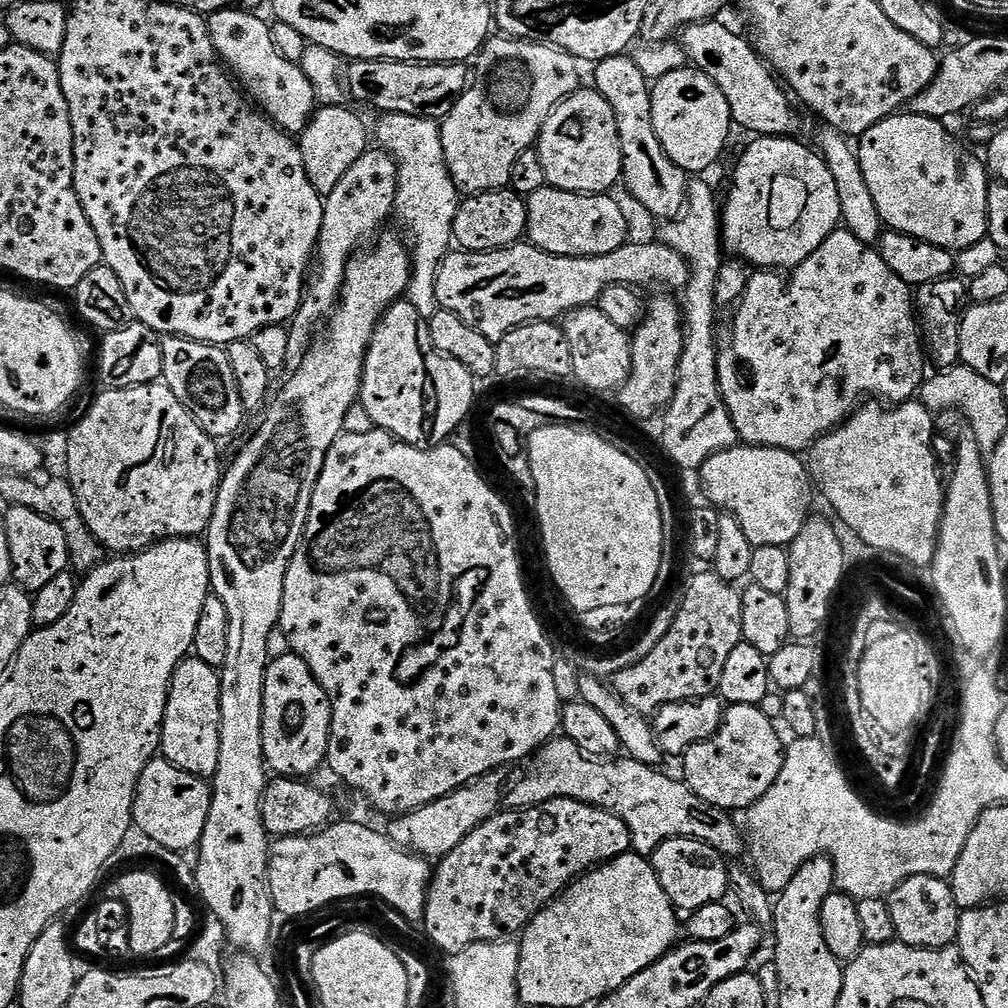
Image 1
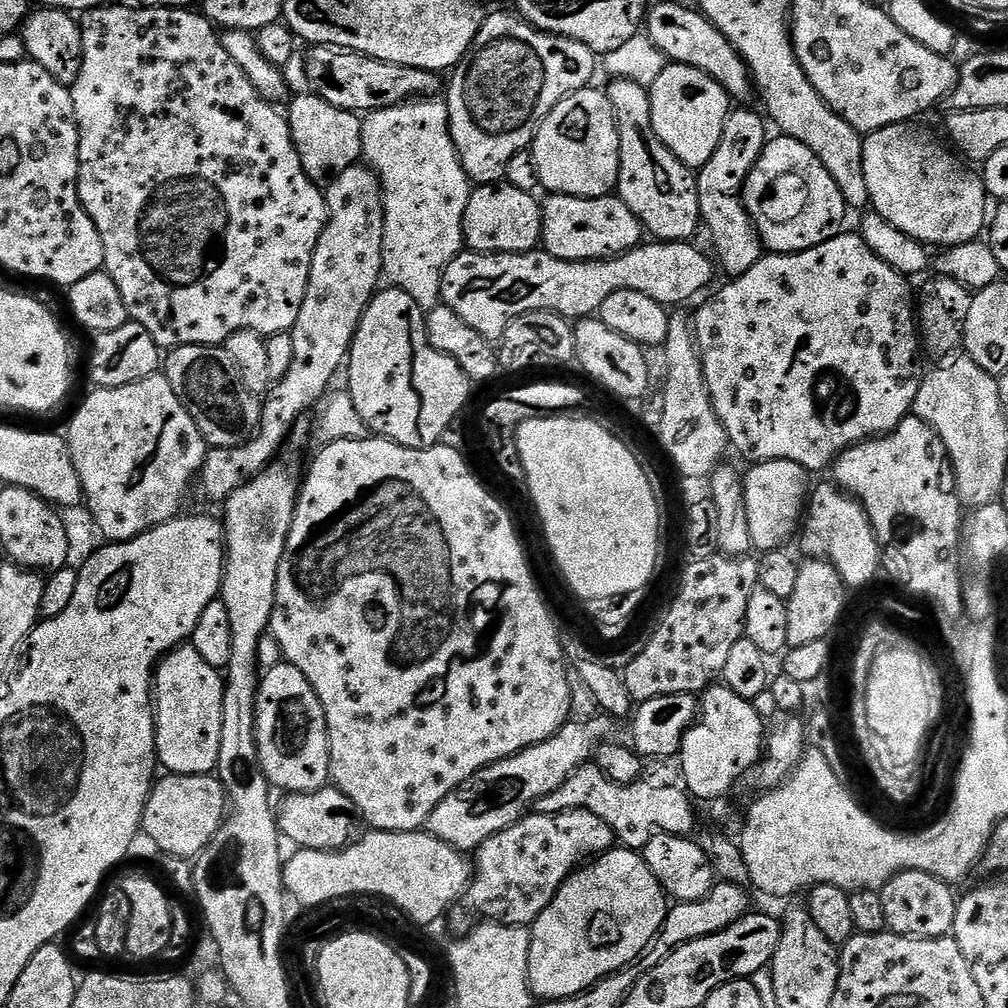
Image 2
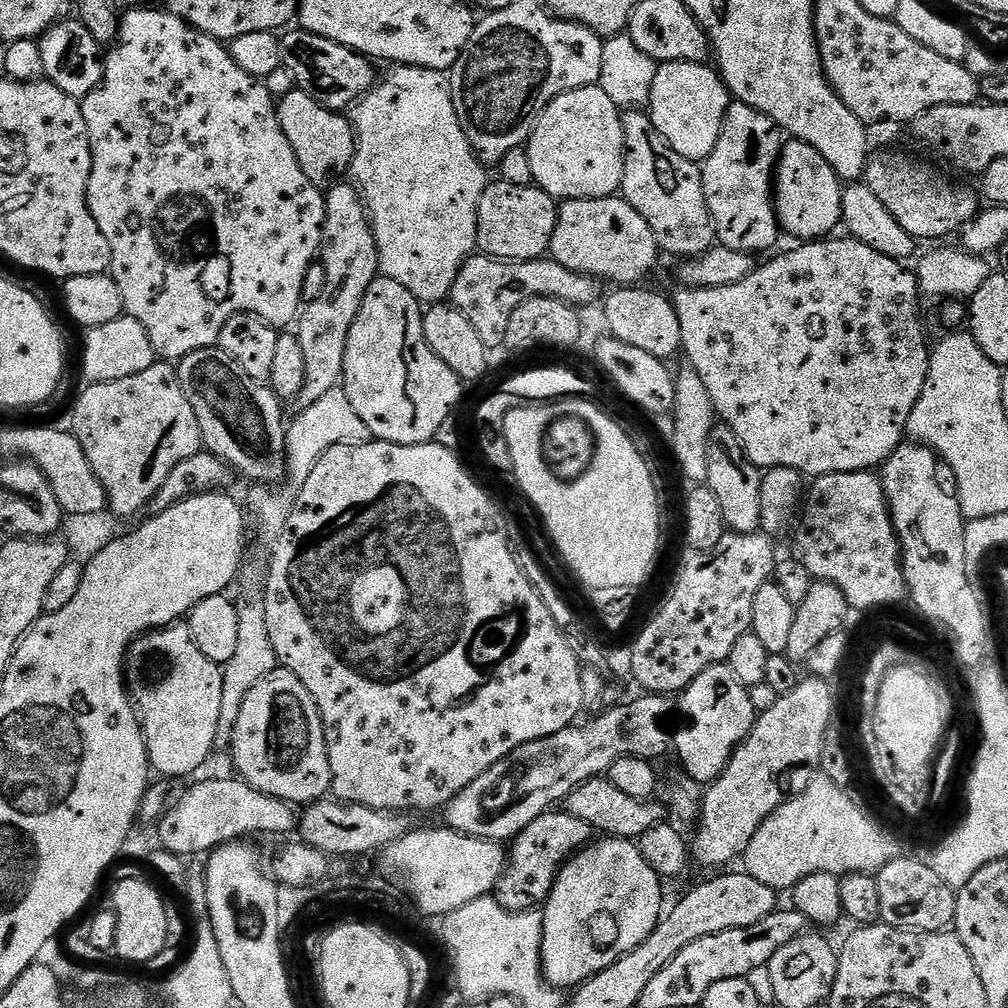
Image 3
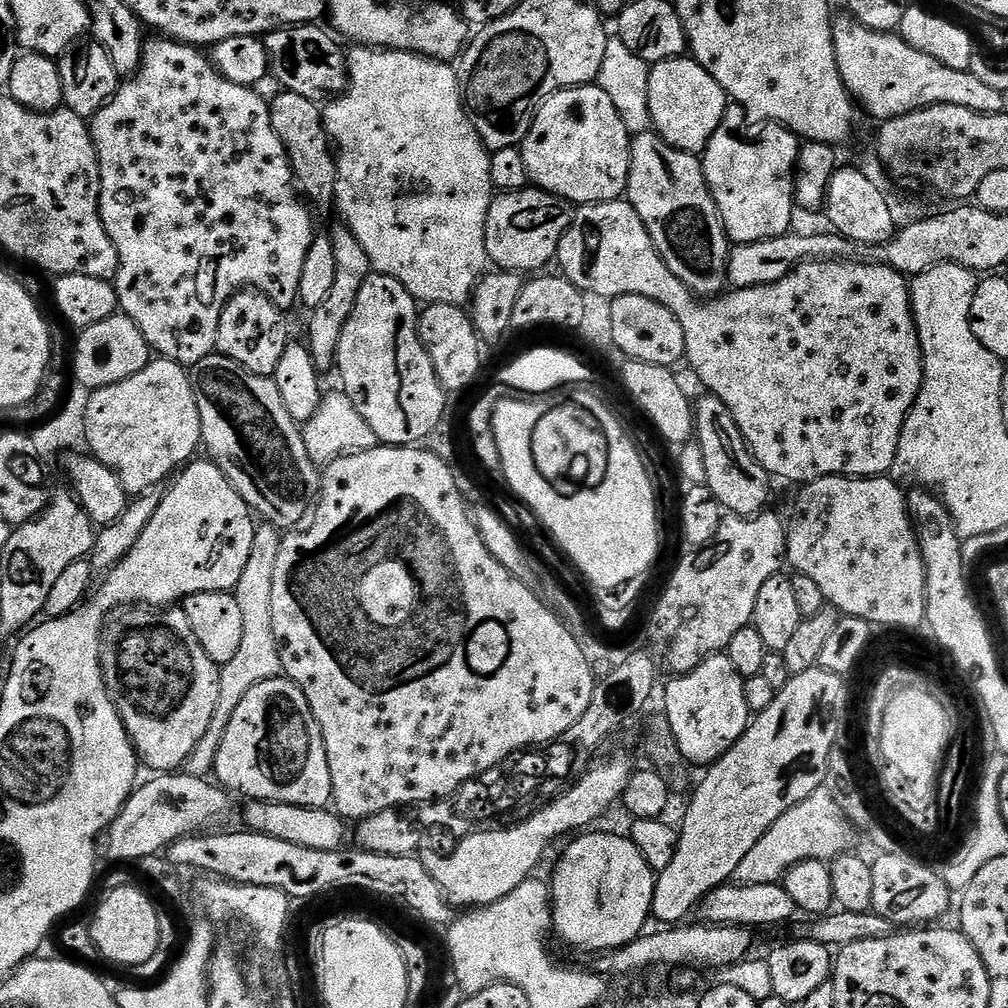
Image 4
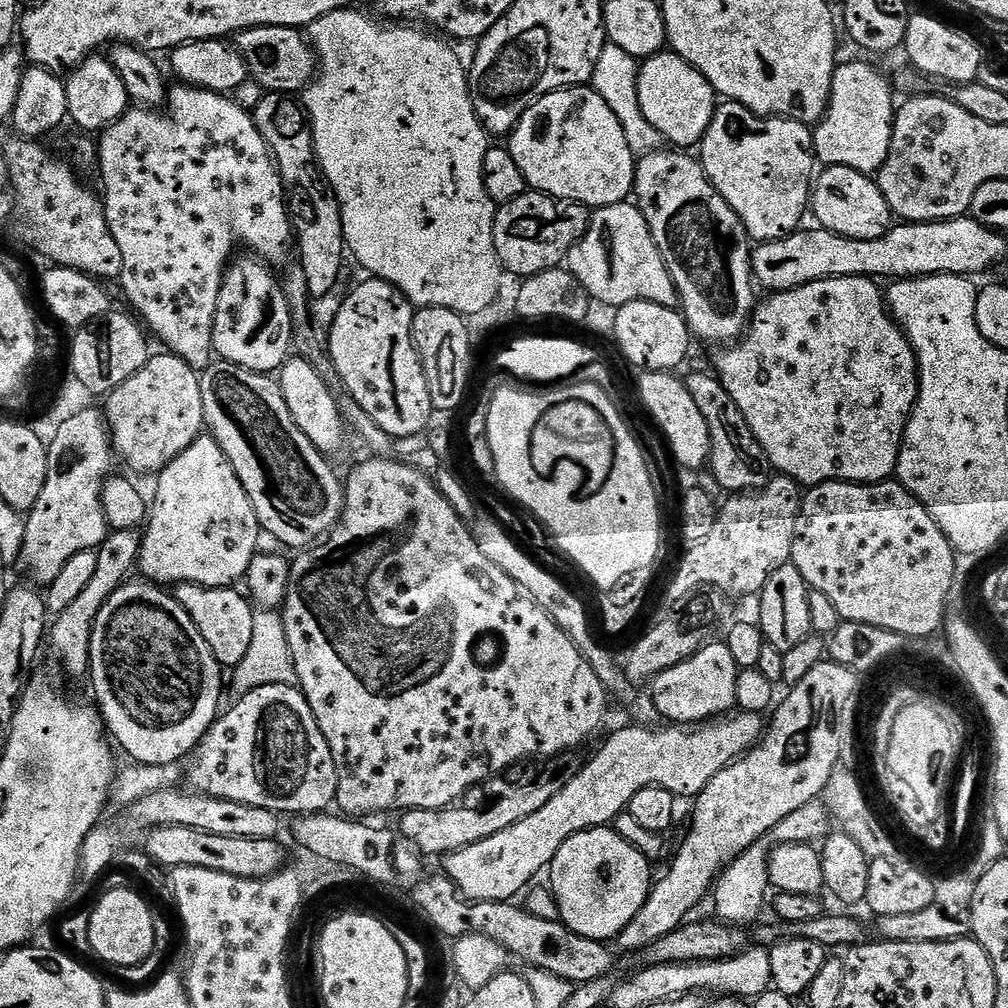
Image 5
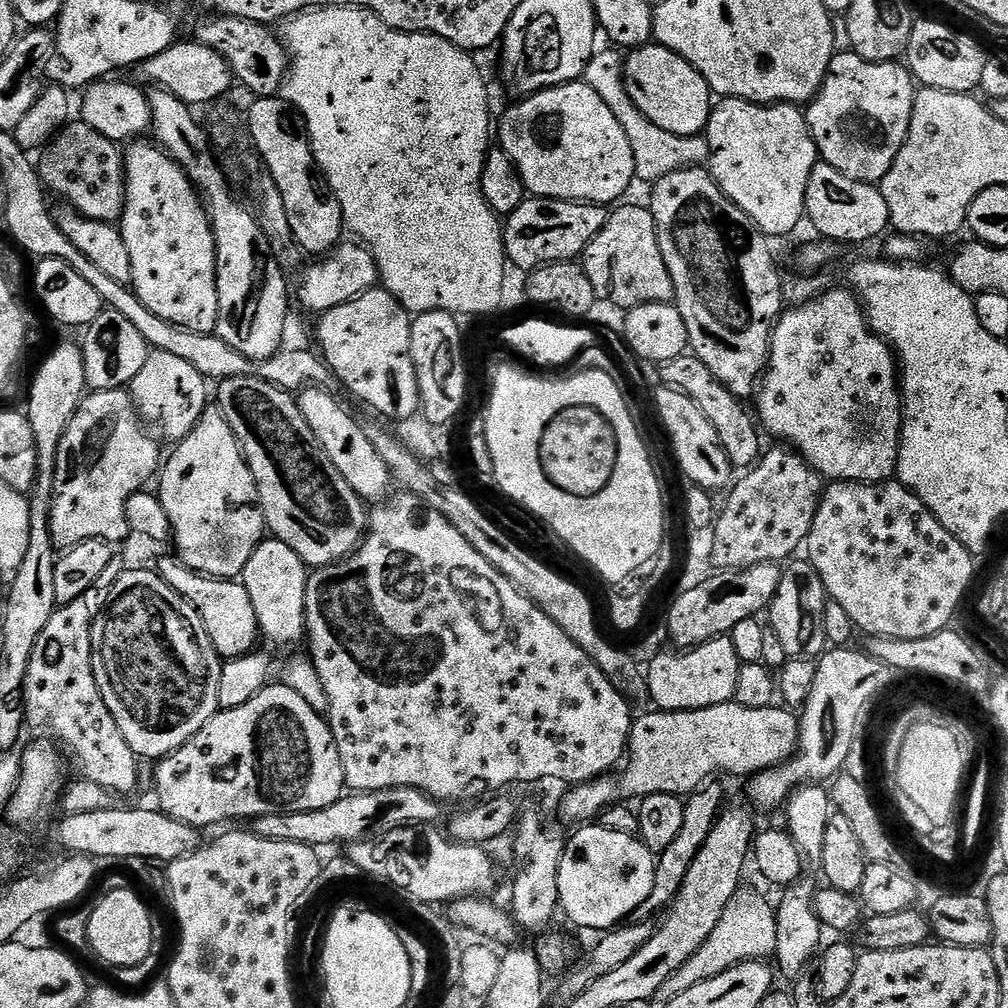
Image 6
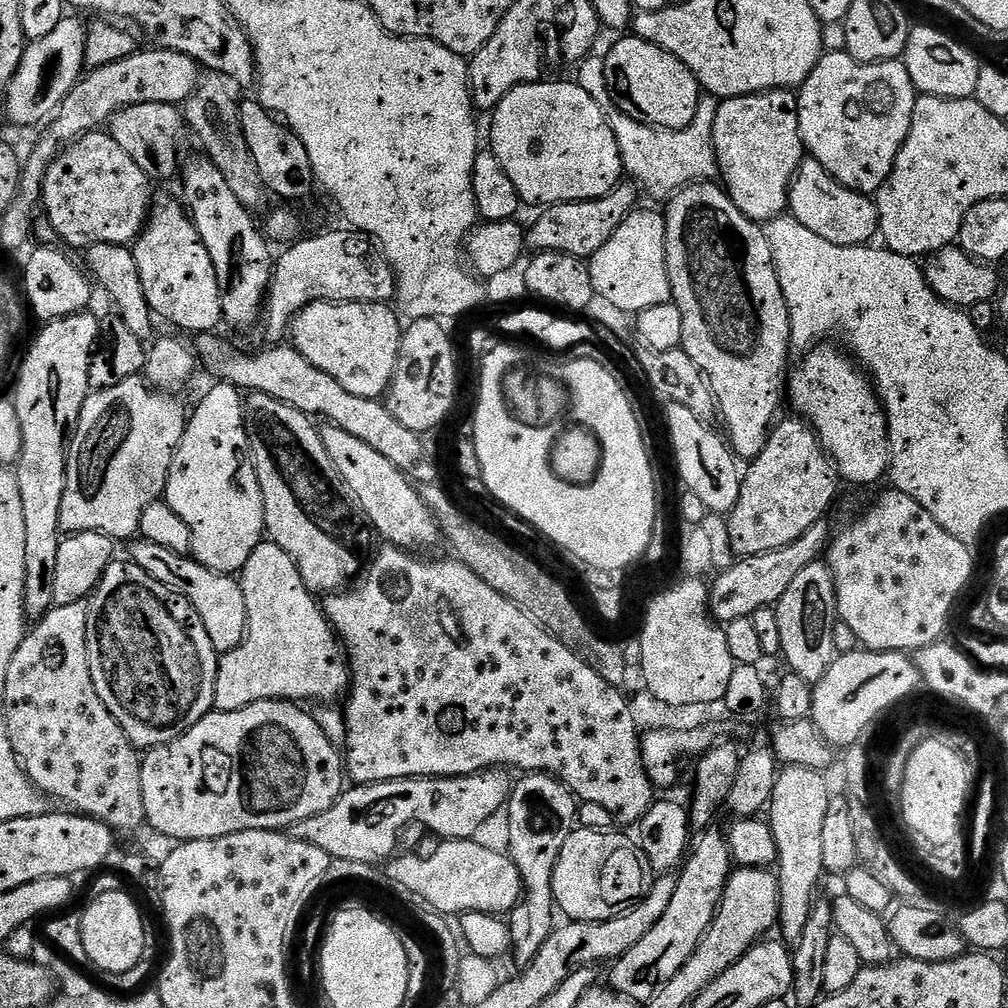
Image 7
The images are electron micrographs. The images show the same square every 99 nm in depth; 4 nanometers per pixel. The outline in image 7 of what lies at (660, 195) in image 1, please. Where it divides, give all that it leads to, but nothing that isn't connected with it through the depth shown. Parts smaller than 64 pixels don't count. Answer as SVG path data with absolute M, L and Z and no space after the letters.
M701 182L690 184L687 188L681 188L675 196L667 201L666 207L668 209L663 209L662 212L664 225L666 226L666 270L672 287L671 303L676 304L678 310L682 310L682 347L684 352L690 354L690 358L694 358L696 365L704 371L708 386L711 388L716 401L719 419L724 419L724 424L728 427L728 432L726 431L727 443L741 461L751 462L764 449L769 431L774 424L772 415L775 414L780 400L782 404L782 393L786 388L786 373L790 368L788 352L790 353L792 343L790 314L786 306L786 298L782 294L782 286L778 282L778 274L774 266L768 234L761 225L754 223L750 218L746 218L746 214L742 214L742 210L738 210L738 206L734 206L734 202L727 192L716 182Z

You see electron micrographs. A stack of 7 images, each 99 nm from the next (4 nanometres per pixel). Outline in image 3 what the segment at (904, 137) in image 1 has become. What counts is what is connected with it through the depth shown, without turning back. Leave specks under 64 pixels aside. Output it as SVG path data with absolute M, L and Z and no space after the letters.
M880 152L871 157L868 162L868 167L866 169L866 183L870 186L870 190L874 190L874 194L878 194L878 198L882 198L882 206L886 206L886 210L890 210L890 214L893 218L898 222L898 226L902 226L902 230L906 230L906 234L910 234L911 236L915 236L917 241L924 242L924 240L936 240L932 242L940 242L943 236L948 236L951 232L959 233L963 228L967 226L967 224L973 220L975 216L981 211L982 208L982 200L979 195L975 191L972 192L968 188L963 188L960 184L951 184L950 181L947 180L946 177L943 176L940 172L935 172L934 169L931 168L928 164L923 164L920 160L911 160L908 156L903 156L900 152Z

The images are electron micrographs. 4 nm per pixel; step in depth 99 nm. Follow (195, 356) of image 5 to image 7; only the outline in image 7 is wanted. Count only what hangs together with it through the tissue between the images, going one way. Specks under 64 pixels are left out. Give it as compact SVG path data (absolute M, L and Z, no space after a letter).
M168 196L160 200L159 197L149 211L143 232L134 241L132 253L138 262L142 290L153 313L166 323L181 328L176 329L181 333L216 332L222 324L218 274L214 262L210 262L210 250L200 244L191 215L185 205L176 200Z

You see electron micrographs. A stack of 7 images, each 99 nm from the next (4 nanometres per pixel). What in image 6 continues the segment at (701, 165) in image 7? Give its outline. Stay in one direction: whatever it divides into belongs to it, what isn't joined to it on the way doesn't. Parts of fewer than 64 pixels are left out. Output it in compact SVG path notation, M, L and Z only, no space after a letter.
M608 46L605 52L593 51L588 59L588 65L584 68L583 83L590 87L610 106L614 112L614 118L618 118L618 126L626 132L626 138L630 140L630 150L634 152L634 166L636 167L636 180L648 180L655 182L666 178L666 174L677 172L683 168L700 166L707 161L710 153L708 141L703 135L675 136L658 126L654 126L634 106L634 102L624 93L624 61L625 57L615 47Z

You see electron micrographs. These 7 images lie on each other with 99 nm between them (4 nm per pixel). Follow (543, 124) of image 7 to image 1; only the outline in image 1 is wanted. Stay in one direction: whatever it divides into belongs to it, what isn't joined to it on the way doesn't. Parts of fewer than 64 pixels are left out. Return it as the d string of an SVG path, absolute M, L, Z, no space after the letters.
M577 90L564 99L542 126L538 141L542 170L546 170L547 187L563 192L581 192L587 196L608 194L613 191L615 184L621 183L624 174L624 155L618 138L618 122L614 118L614 110L610 110L610 102L606 102L600 92L584 91Z

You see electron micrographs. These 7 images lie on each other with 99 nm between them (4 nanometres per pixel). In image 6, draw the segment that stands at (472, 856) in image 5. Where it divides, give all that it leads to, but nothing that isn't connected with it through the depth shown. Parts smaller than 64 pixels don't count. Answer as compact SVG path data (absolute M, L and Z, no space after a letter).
M729 702L693 712L651 710L632 725L620 780L616 774L605 774L569 787L560 800L561 818L592 822L604 809L619 805L623 796L674 794L684 798L716 771L748 778L765 768L776 768L795 752L800 737L797 713L784 706L776 707L747 708Z

